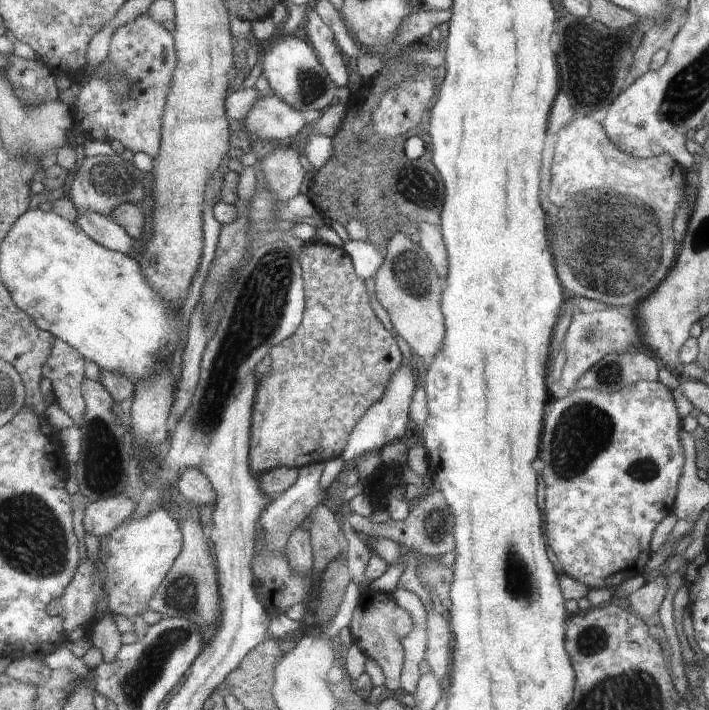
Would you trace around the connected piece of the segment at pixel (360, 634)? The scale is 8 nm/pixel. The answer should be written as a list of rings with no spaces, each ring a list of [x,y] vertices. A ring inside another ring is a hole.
[[[362,589],[358,604],[349,624],[353,641],[368,657],[376,660],[385,676],[385,688],[399,691],[401,688],[401,670],[404,662],[404,651],[400,639],[408,636],[413,629],[412,615],[400,608],[392,594],[384,591]]]

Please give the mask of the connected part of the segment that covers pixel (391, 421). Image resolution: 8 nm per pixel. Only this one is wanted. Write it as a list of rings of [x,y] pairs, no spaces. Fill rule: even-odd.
[[[410,357],[406,363],[402,363],[390,377],[386,385],[385,394],[376,404],[366,412],[365,416],[357,422],[356,428],[349,434],[345,448],[341,450],[338,457],[344,462],[354,462],[366,452],[374,452],[384,448],[386,443],[399,440],[404,435],[409,420],[409,406],[415,391],[416,372],[410,365]]]

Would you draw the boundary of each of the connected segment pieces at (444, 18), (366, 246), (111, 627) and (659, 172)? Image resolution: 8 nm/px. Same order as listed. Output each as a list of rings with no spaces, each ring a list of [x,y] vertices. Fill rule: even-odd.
[[[452,8],[441,11],[426,11],[424,9],[418,11],[401,26],[402,34],[397,36],[397,44],[407,45],[411,42],[418,42],[422,36],[432,32],[435,26],[448,22],[452,16]]]
[[[372,240],[346,242],[343,250],[353,259],[354,270],[360,278],[374,277],[384,260],[384,252]]]
[[[107,613],[96,624],[91,626],[90,638],[92,646],[102,652],[102,662],[114,662],[120,647],[122,646],[122,634],[116,627],[116,622]]]
[[[591,115],[570,120],[557,134],[550,179],[552,207],[546,211],[551,249],[554,256],[558,254],[562,286],[619,309],[640,306],[642,299],[665,280],[681,252],[682,241],[678,242],[674,218],[678,218],[678,206],[682,206],[685,173],[686,169],[669,154],[641,159],[622,151],[606,134],[603,123]]]

